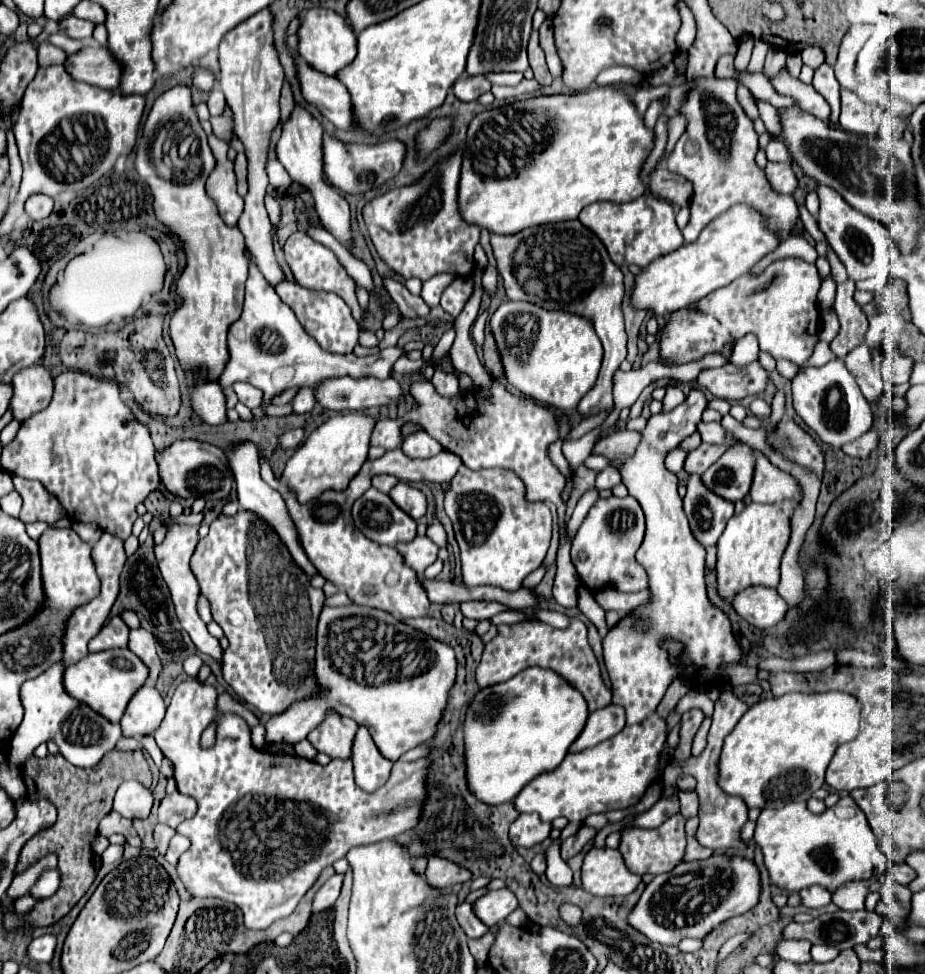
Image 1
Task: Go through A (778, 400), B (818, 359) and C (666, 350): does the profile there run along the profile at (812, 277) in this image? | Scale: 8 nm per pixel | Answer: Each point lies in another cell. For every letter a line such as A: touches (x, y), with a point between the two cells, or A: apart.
A: apart
B: touches (812, 353)
C: touches (716, 320)

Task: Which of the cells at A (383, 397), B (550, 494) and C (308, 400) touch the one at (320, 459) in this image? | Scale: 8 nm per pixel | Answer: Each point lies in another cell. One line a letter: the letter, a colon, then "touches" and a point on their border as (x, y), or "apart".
A: touches (348, 411)
B: touches (371, 432)
C: apart

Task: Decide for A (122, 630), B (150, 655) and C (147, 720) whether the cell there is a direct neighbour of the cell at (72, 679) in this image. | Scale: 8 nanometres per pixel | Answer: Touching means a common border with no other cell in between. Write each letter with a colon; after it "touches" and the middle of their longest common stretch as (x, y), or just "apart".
A: touches (108, 648)
B: touches (141, 661)
C: touches (128, 702)

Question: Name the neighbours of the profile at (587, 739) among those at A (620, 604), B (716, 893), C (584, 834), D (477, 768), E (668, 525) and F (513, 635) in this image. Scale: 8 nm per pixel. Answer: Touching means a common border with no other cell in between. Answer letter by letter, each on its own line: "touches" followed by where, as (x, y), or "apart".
A: apart
B: apart
C: apart
D: touches (579, 734)
E: touches (623, 709)
F: touches (601, 708)

